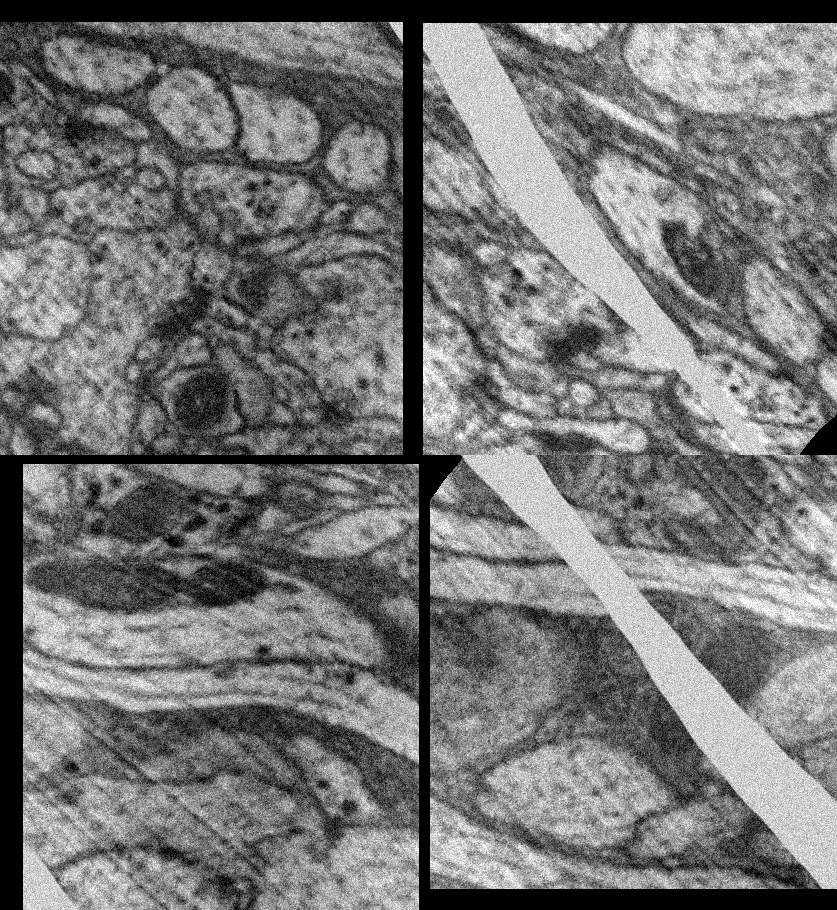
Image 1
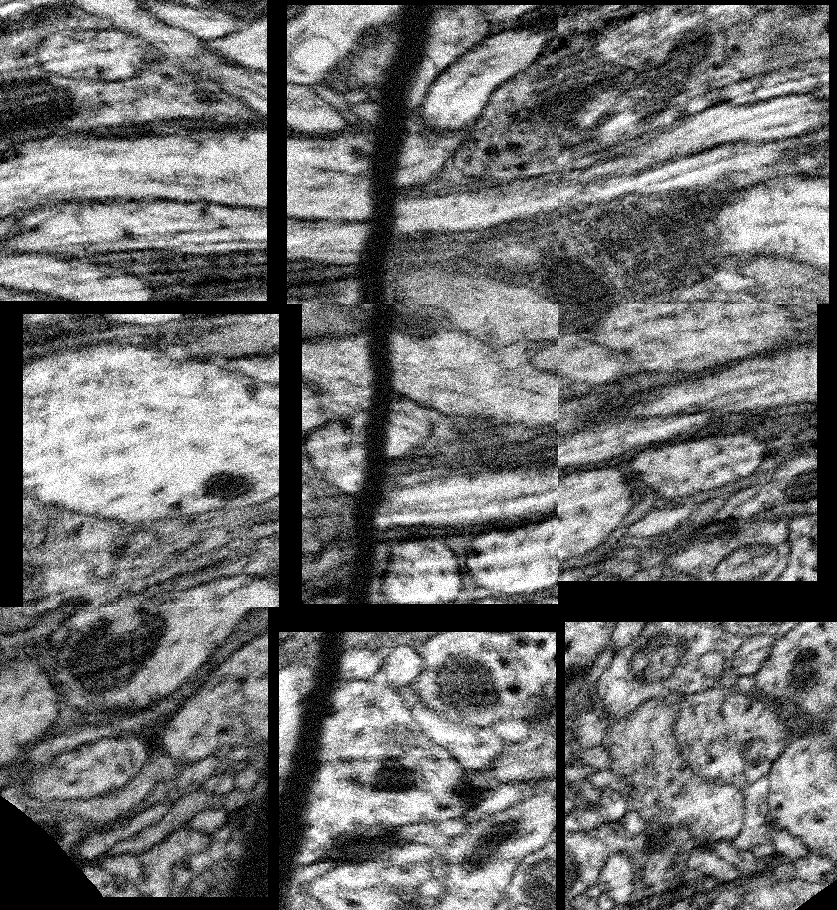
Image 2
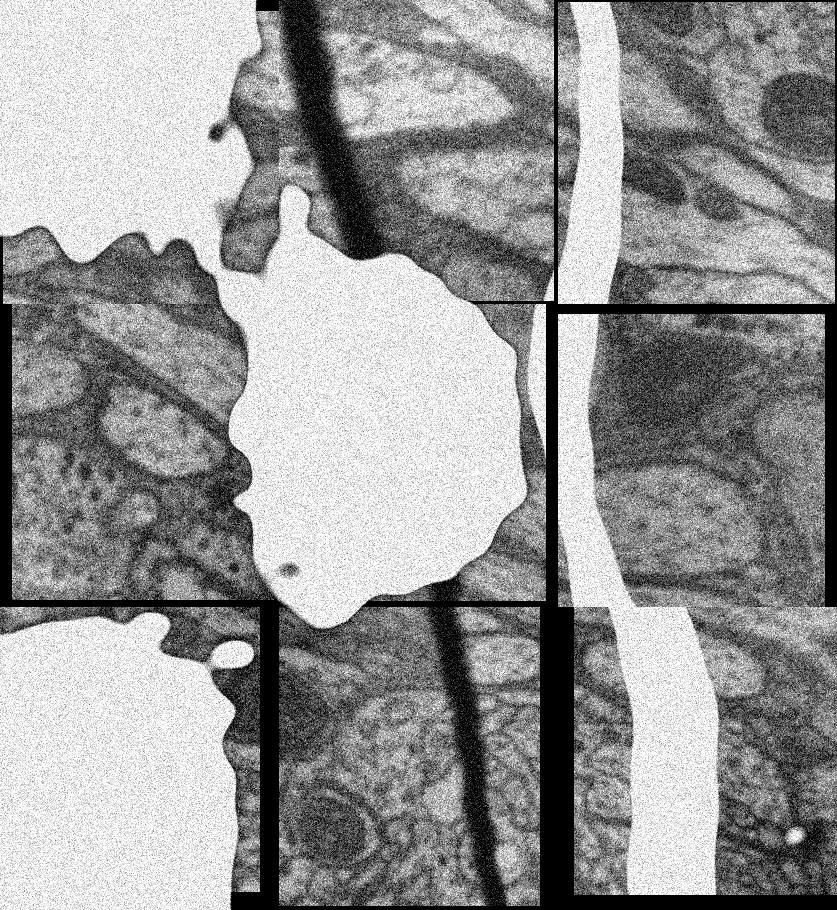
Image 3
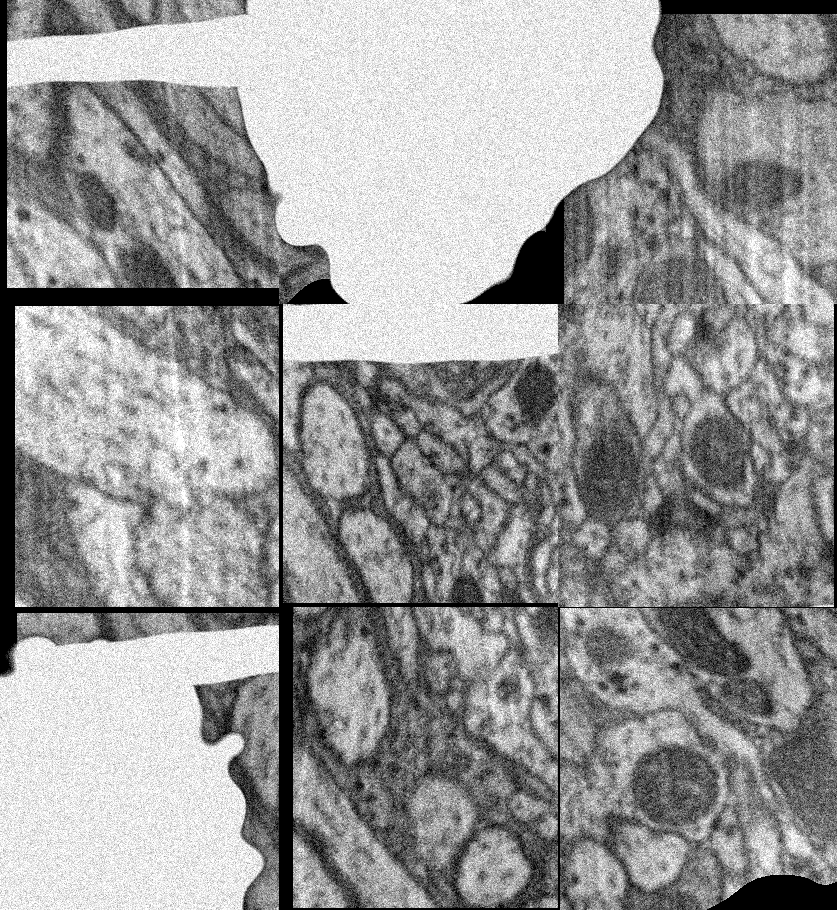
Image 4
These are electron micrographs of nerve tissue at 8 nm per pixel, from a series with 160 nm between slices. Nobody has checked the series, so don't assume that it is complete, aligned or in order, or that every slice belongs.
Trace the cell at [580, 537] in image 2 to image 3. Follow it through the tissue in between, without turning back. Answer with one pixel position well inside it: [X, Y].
[488, 659]

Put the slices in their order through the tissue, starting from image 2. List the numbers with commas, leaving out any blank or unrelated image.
2, 1, 4, 3

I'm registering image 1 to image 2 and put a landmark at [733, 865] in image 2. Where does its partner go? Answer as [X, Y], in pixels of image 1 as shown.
[7, 410]

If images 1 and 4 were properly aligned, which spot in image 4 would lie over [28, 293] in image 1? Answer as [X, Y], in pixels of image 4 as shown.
[553, 394]

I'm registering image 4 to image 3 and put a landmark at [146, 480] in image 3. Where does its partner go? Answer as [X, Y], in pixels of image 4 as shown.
[383, 698]

